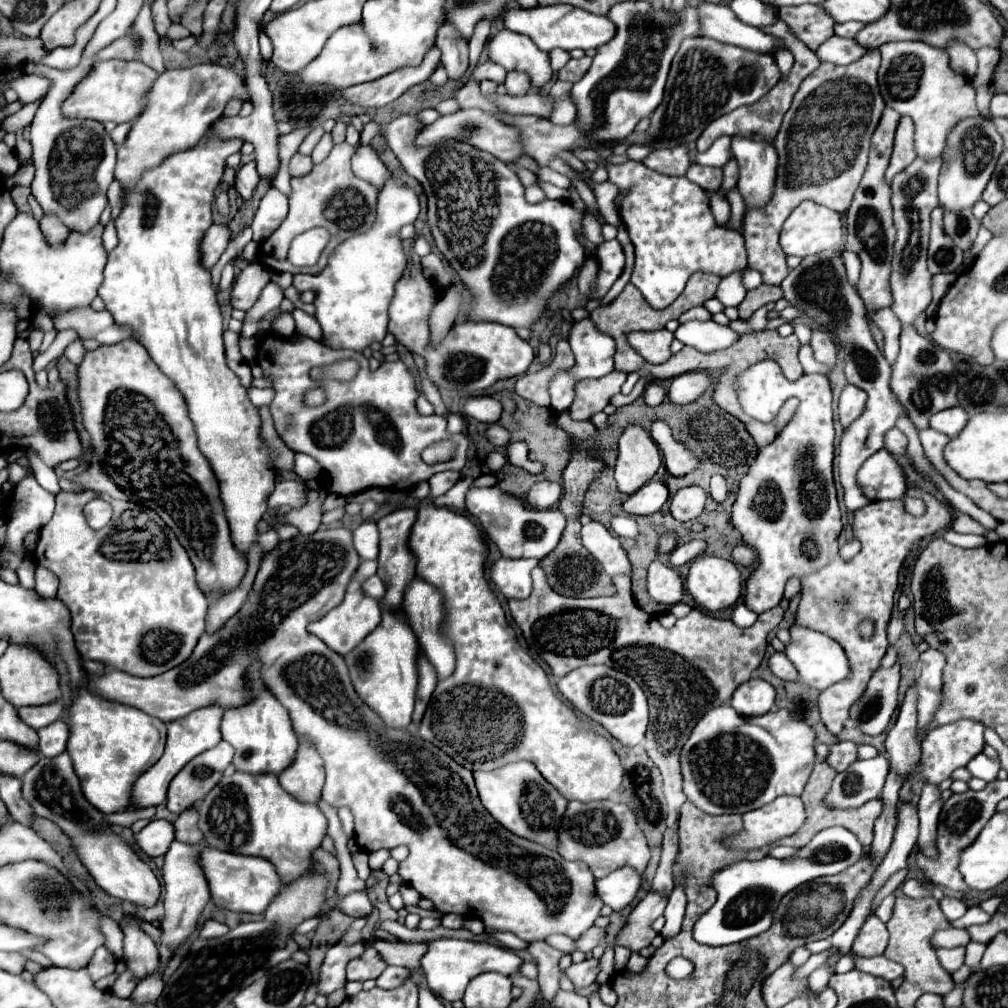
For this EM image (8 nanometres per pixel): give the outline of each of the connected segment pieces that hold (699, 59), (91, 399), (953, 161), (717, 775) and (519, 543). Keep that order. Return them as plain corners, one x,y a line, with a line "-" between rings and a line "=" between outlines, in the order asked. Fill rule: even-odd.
683,39
667,77
665,97
651,115
651,125
645,133
633,131
621,143
653,145
653,149
687,145
697,141
709,121
741,107
759,101
779,81
779,69
771,55
749,53
741,47
725,45
715,39
=
133,339
87,351
83,363
77,367
77,379
77,397
81,405
83,427
91,437
93,457
89,461
89,467
83,473
75,475
71,481
81,485
83,489
105,491
113,499
133,501
137,505
153,509
173,529
181,545
187,549
197,571
199,589
207,597
211,597
213,593
227,595
235,591
247,571
247,563
231,543
229,523
225,519
223,503
217,491
217,479
209,467
209,461
197,447
197,439
185,411
185,399
181,397
173,381
167,379
151,361
145,347
=
977,115
961,121
961,125
957,125
953,133
949,133
943,151
943,167
939,175
941,207
945,211
955,211
955,213
973,207
981,199
981,193
991,179
991,173
995,169
1001,151
1003,151
1003,139
989,117
=
731,705
705,713
691,731
683,751
683,789
687,799
709,815
747,813
779,795
803,793
815,763
815,731
787,709
743,719
=
471,487
467,491
465,503
467,511
471,511
471,515
481,521
491,541
499,547
501,555
509,559
533,557
541,561
557,547
567,523
559,509
531,509
519,497
505,493
499,487

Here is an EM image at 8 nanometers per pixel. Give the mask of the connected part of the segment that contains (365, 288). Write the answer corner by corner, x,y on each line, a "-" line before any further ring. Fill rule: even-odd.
389,177
379,191
375,225
367,233
351,237
339,245
319,275
295,275
293,285
299,291
315,293
313,305
317,309
317,321
323,329
327,347
363,351
373,341
383,341
387,335
387,309
395,293
395,283
401,279
407,265
397,231
407,223
407,219
415,221
417,215
419,199
415,191
409,191

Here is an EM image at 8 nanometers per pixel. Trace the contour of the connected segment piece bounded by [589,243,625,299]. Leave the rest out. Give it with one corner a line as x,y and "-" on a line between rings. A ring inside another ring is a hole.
601,243
597,247
597,263
599,263
599,273
595,281
595,289
589,299
601,299
611,285
617,281
617,277
623,271
623,249
619,243

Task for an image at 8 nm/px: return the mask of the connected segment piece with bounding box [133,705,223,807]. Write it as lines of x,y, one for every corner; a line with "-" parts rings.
209,705
205,709
197,709
197,711
189,713
189,717
181,717
177,721
167,723
165,753
149,771
145,771
135,781
135,785
133,785
133,801
137,805
133,805
133,807
149,807
149,805
159,805
159,803
165,801
167,787
169,787
171,779
175,777
175,773
179,769
183,769
183,765
187,765
193,757
197,757
199,753
215,747
221,741
221,731
219,731
221,715
223,715
223,709
219,705

